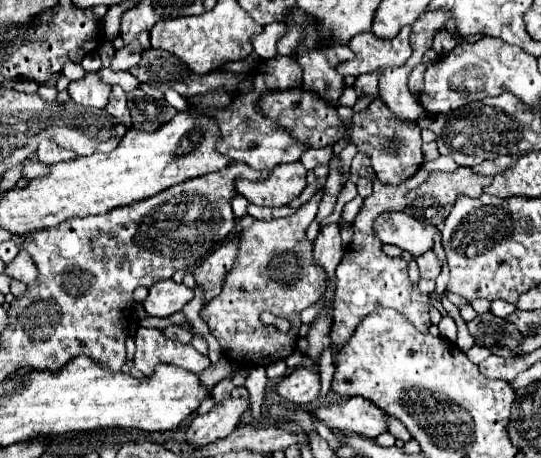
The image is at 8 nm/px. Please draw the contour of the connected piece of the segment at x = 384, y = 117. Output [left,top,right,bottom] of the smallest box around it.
[349,99,423,185]

